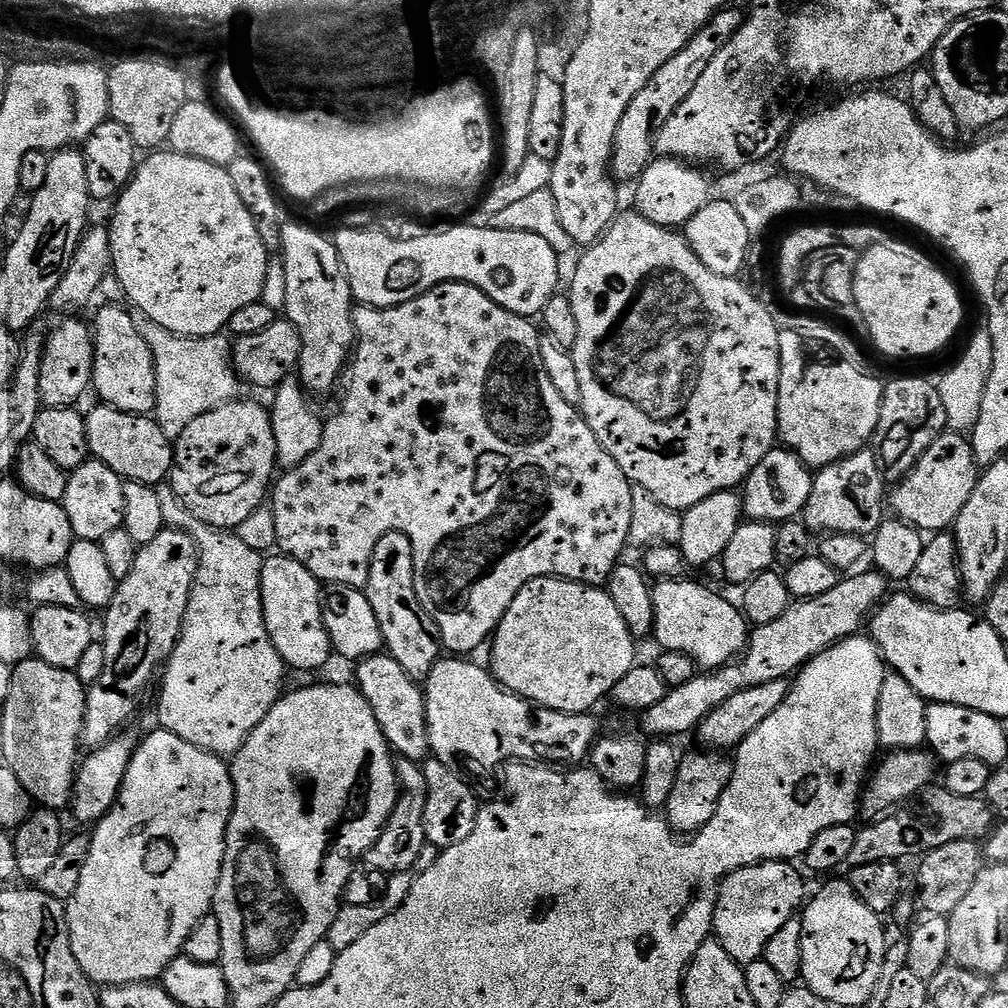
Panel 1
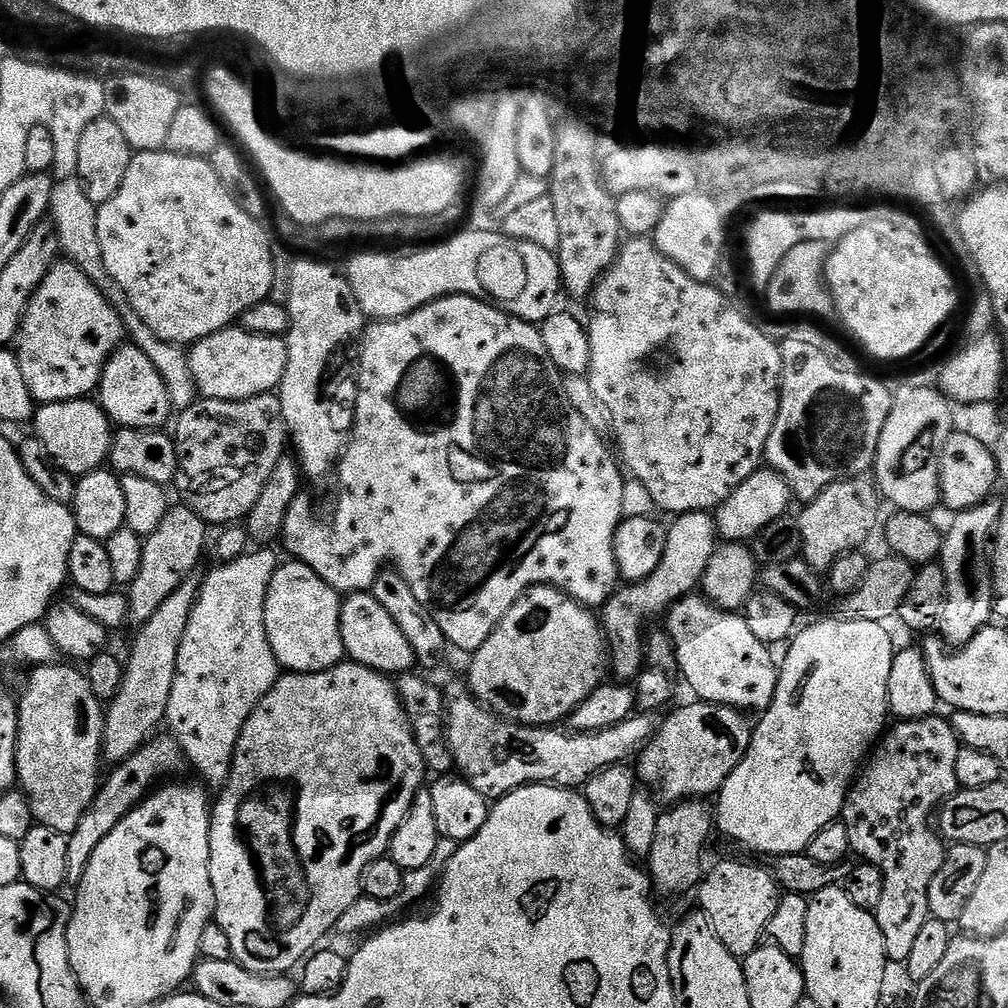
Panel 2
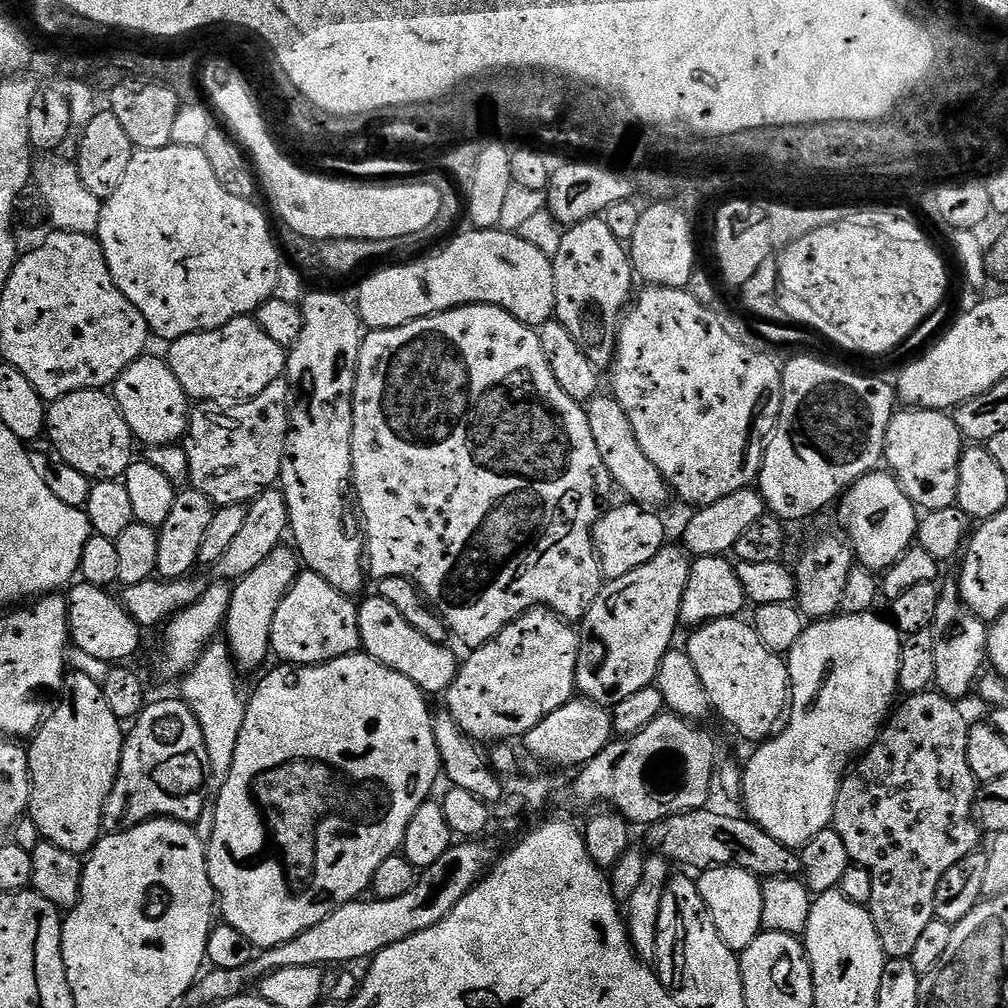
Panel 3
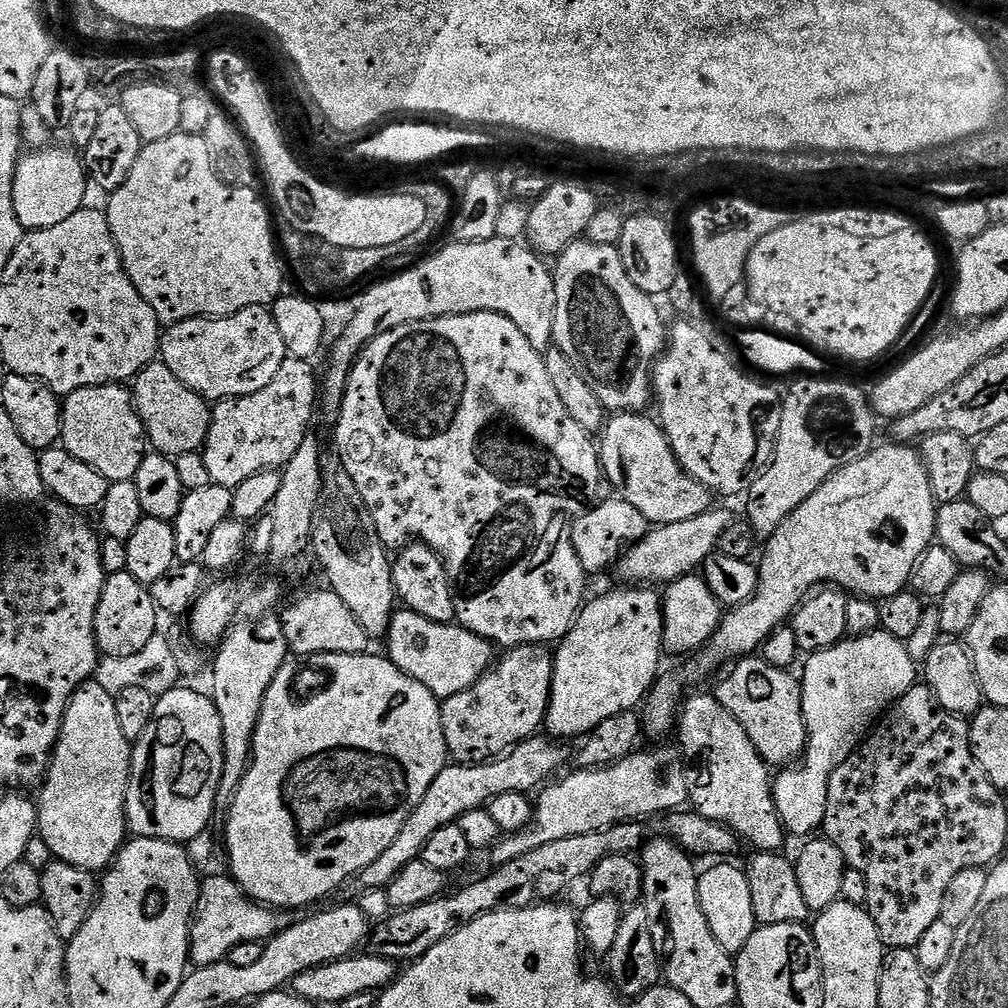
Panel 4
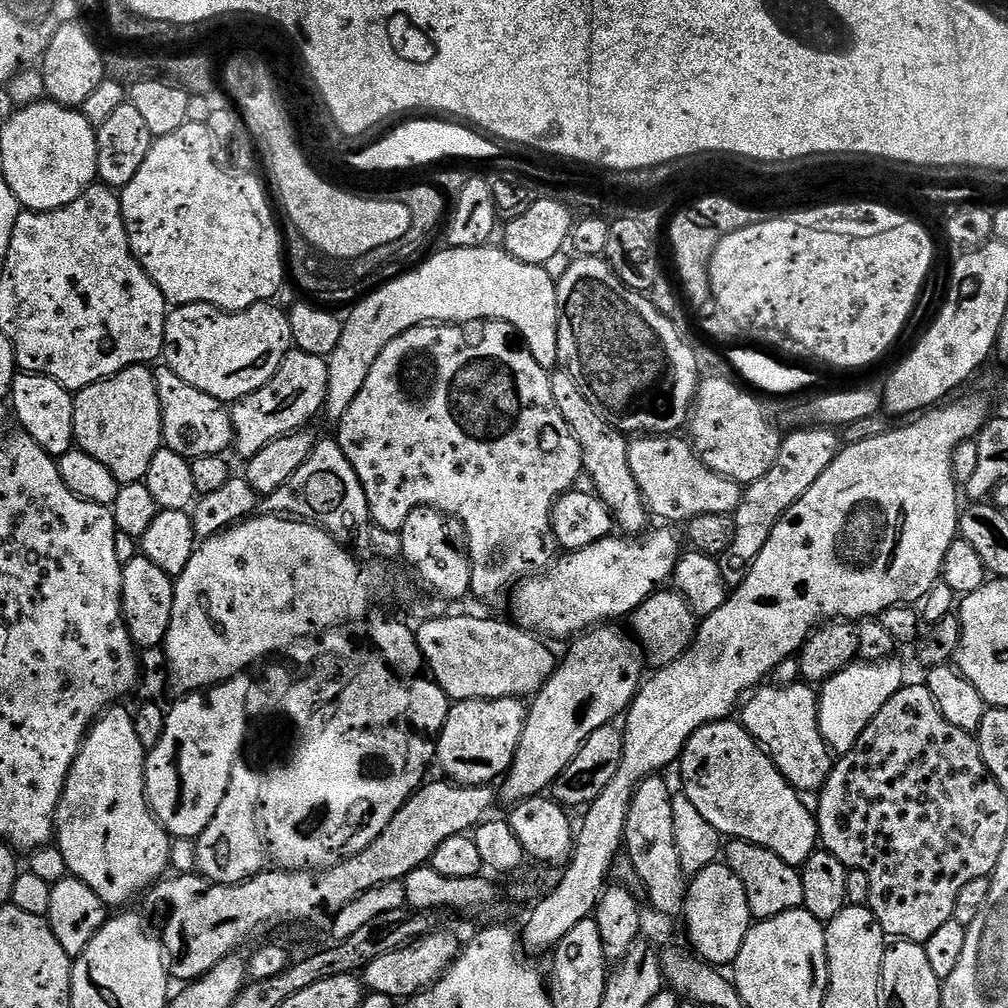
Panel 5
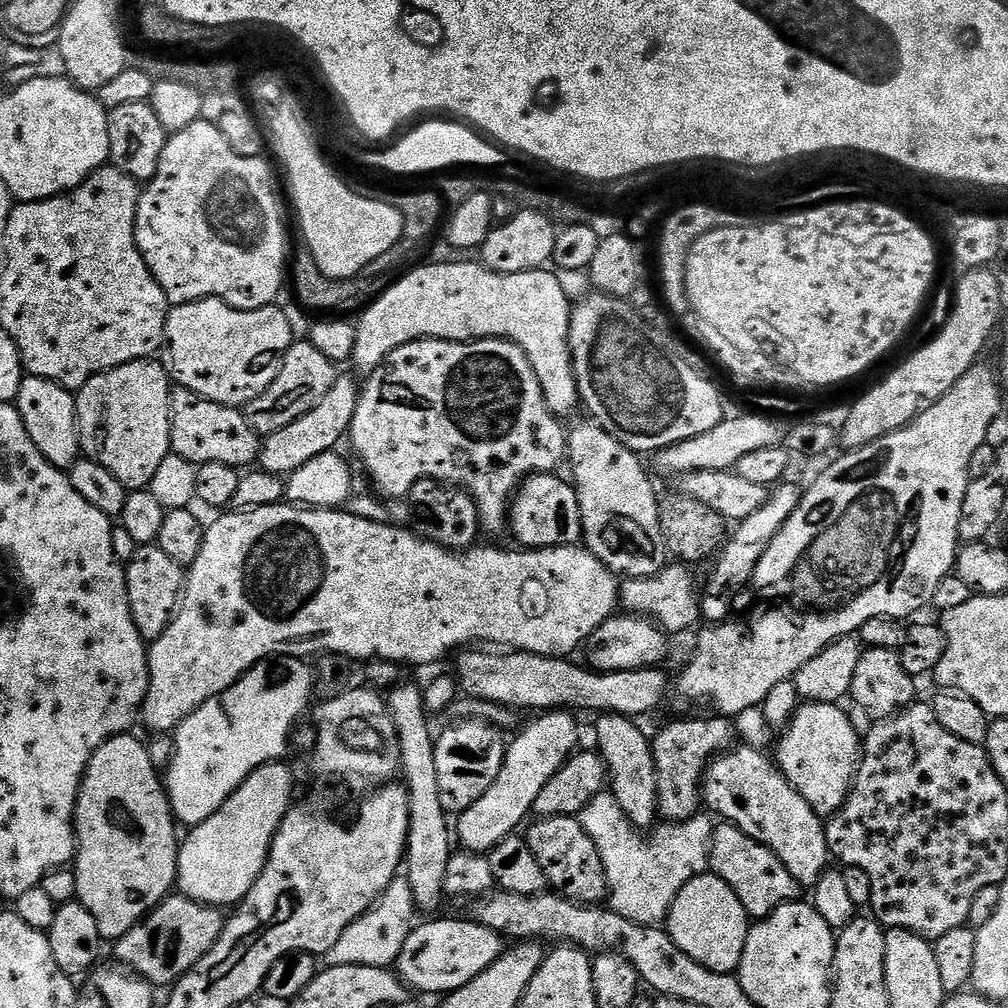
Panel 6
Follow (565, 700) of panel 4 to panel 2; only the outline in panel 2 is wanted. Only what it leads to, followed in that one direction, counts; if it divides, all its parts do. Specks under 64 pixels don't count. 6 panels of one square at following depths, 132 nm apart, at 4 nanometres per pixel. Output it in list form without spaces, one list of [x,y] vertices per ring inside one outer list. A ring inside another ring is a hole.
[[[685,512],[677,515],[673,524],[667,525],[666,550],[662,550],[662,562],[658,570],[645,580],[637,580],[621,587],[602,609],[602,627],[606,652],[610,657],[610,672],[617,681],[632,682],[646,664],[644,646],[646,627],[644,620],[651,616],[663,617],[672,605],[691,596],[703,585],[706,566],[714,558],[718,547],[716,521],[707,512]]]

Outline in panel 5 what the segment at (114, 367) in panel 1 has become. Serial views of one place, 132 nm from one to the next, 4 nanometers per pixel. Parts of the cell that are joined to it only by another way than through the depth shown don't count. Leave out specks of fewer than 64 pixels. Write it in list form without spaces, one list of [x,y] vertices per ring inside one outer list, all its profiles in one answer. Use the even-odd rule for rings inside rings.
[[[167,366],[155,369],[158,386],[158,402],[162,410],[163,447],[174,454],[185,456],[190,462],[203,456],[218,456],[227,453],[232,443],[232,414],[225,401],[215,400],[210,394],[182,382],[174,370]]]

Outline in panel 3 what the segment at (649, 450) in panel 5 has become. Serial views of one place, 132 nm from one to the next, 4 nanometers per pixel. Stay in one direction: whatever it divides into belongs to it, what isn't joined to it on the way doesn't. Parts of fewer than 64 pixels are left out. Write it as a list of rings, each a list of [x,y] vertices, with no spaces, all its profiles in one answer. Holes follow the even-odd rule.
[[[597,394],[595,398],[587,401],[586,411],[590,422],[590,434],[594,434],[594,443],[598,445],[598,454],[602,454],[602,462],[606,462],[606,470],[610,470],[613,485],[625,492],[627,499],[634,504],[643,504],[645,508],[659,509],[659,504],[670,500],[670,489],[668,483],[662,478],[658,466],[646,458],[645,451],[638,444],[638,438],[634,434],[634,426],[630,426],[630,418],[626,416],[626,410],[617,402],[616,397],[611,394]]]

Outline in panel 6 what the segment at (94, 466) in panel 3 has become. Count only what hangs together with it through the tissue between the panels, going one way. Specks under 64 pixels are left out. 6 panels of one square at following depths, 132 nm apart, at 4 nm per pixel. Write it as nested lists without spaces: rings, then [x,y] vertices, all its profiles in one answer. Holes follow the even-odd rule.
[[[149,358],[126,362],[109,372],[90,378],[75,393],[76,425],[80,431],[80,451],[87,459],[106,466],[129,490],[144,490],[149,487],[162,462],[172,452],[170,426],[172,425],[173,381],[167,368],[159,359]]]

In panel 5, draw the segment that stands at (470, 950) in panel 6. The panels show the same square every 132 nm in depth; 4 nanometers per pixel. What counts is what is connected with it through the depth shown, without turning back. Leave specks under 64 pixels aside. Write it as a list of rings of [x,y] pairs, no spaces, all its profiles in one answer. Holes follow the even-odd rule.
[[[430,931],[398,950],[390,950],[390,954],[382,954],[382,958],[374,958],[374,962],[362,970],[362,983],[368,992],[390,994],[393,998],[415,996],[443,976],[444,971],[456,961],[461,947],[461,941],[456,941],[454,933]]]

